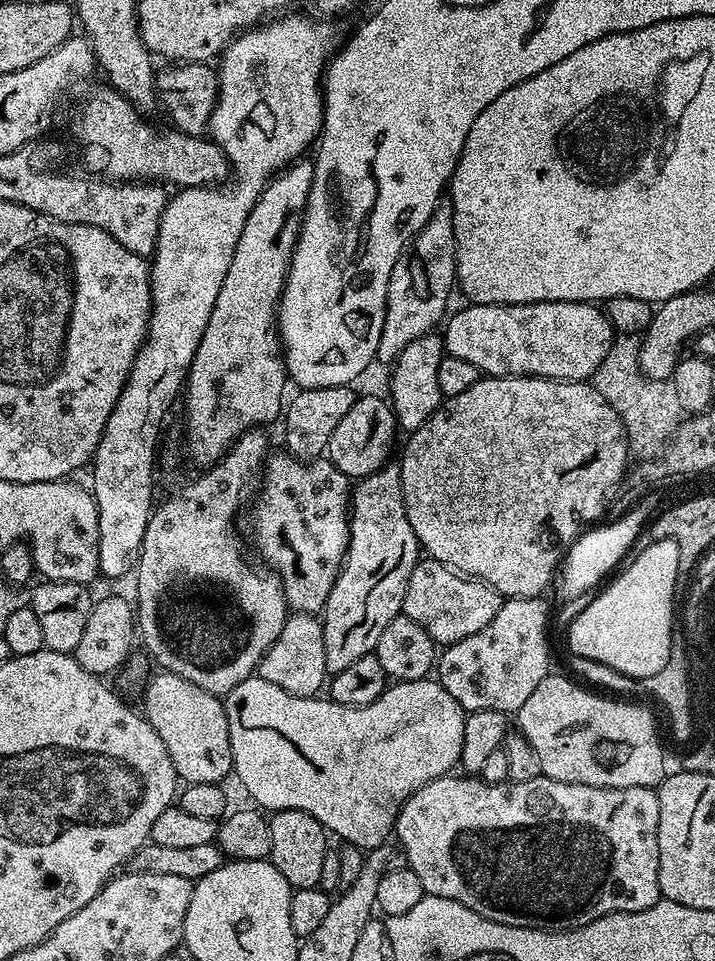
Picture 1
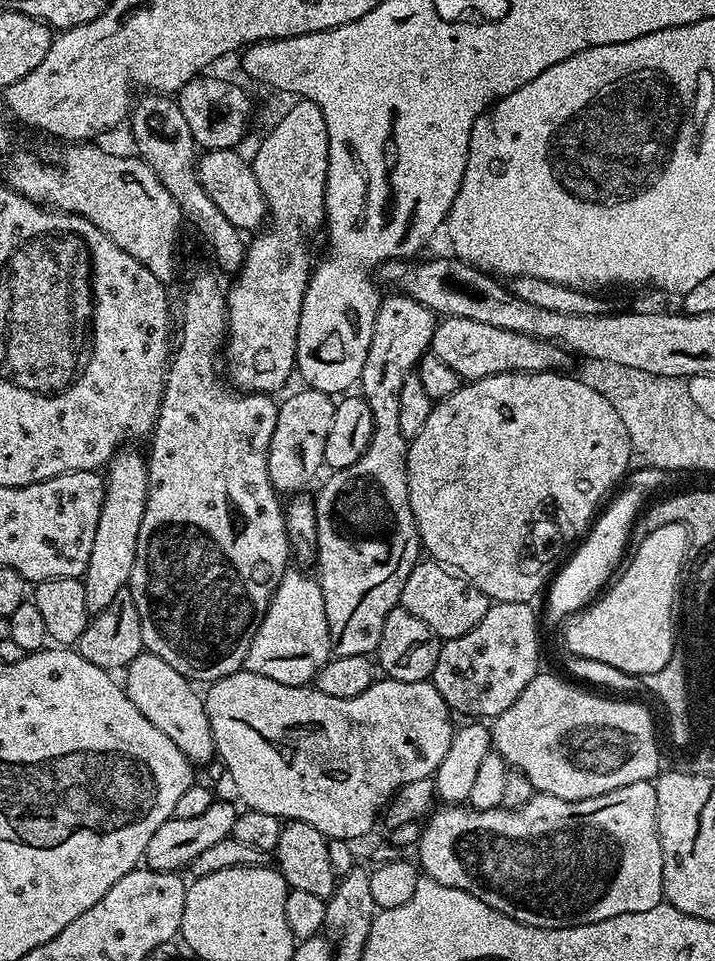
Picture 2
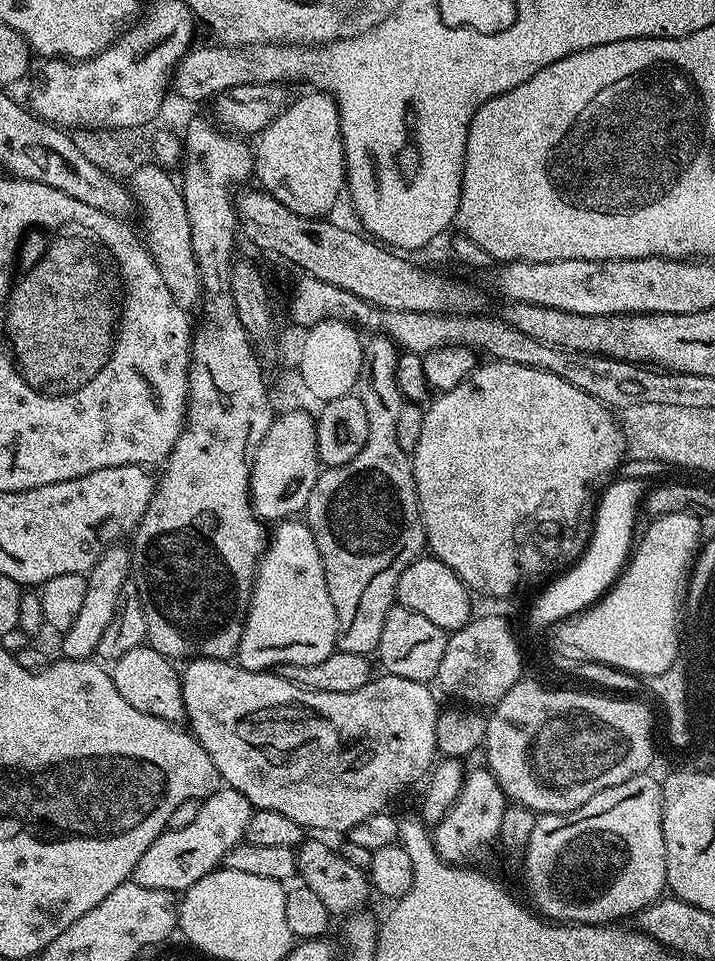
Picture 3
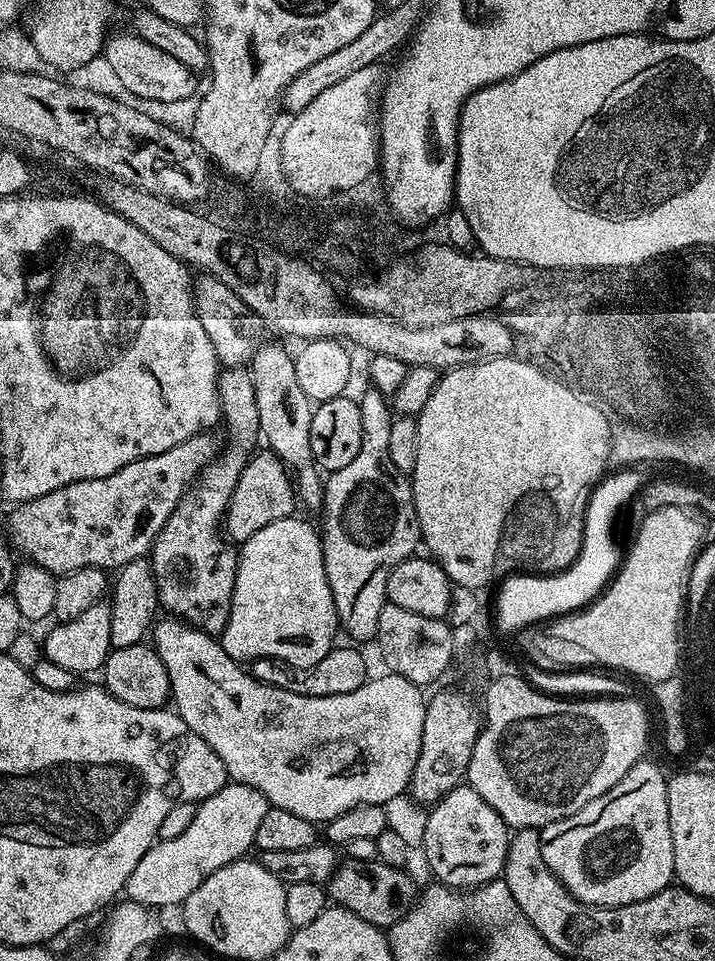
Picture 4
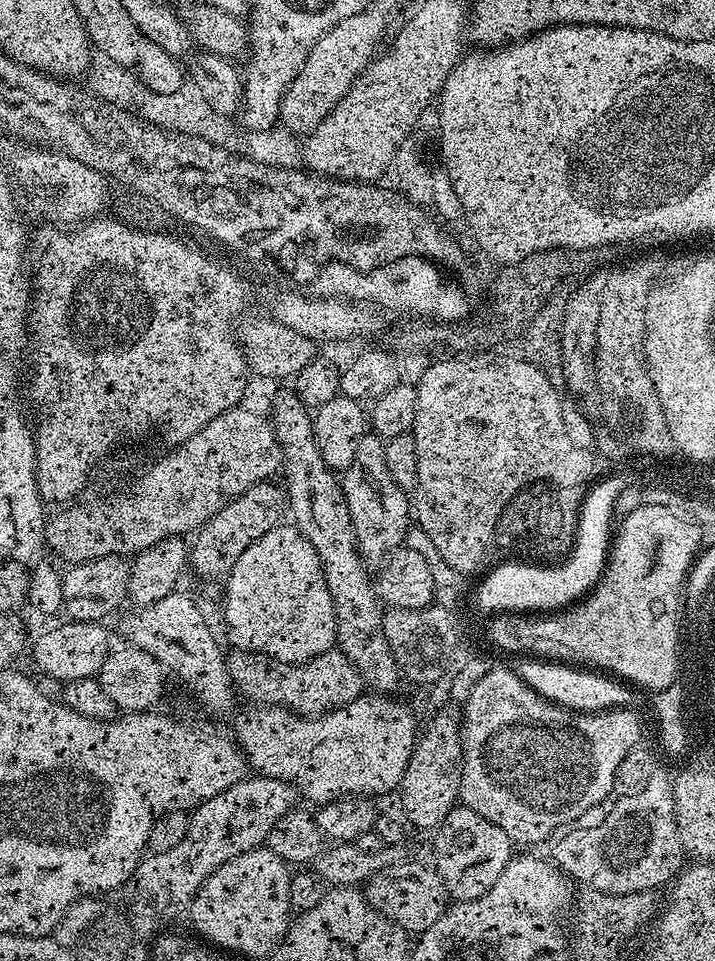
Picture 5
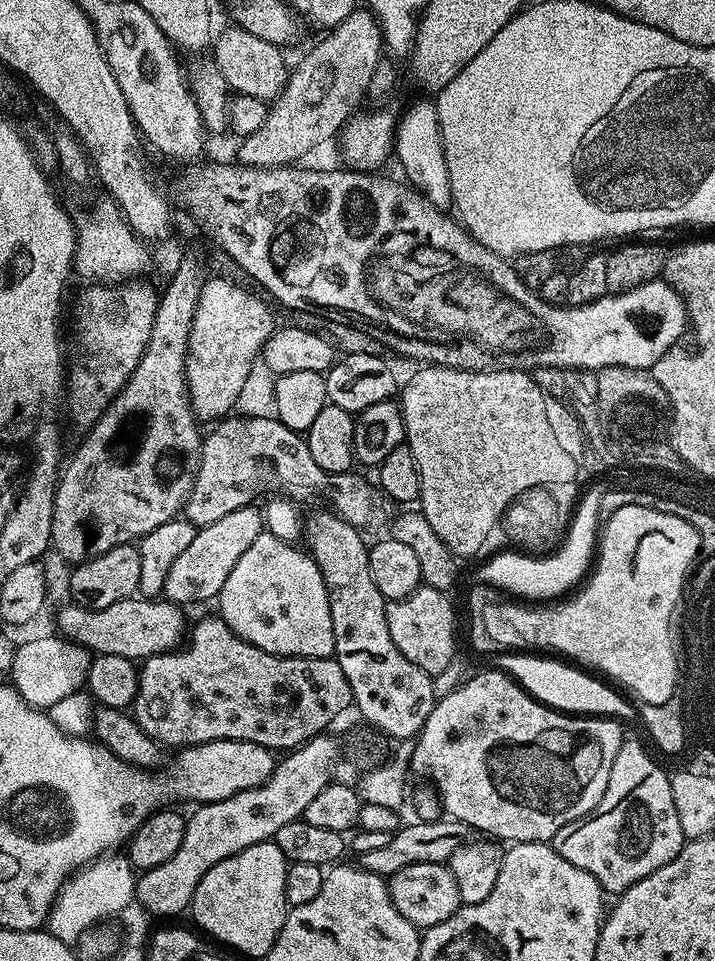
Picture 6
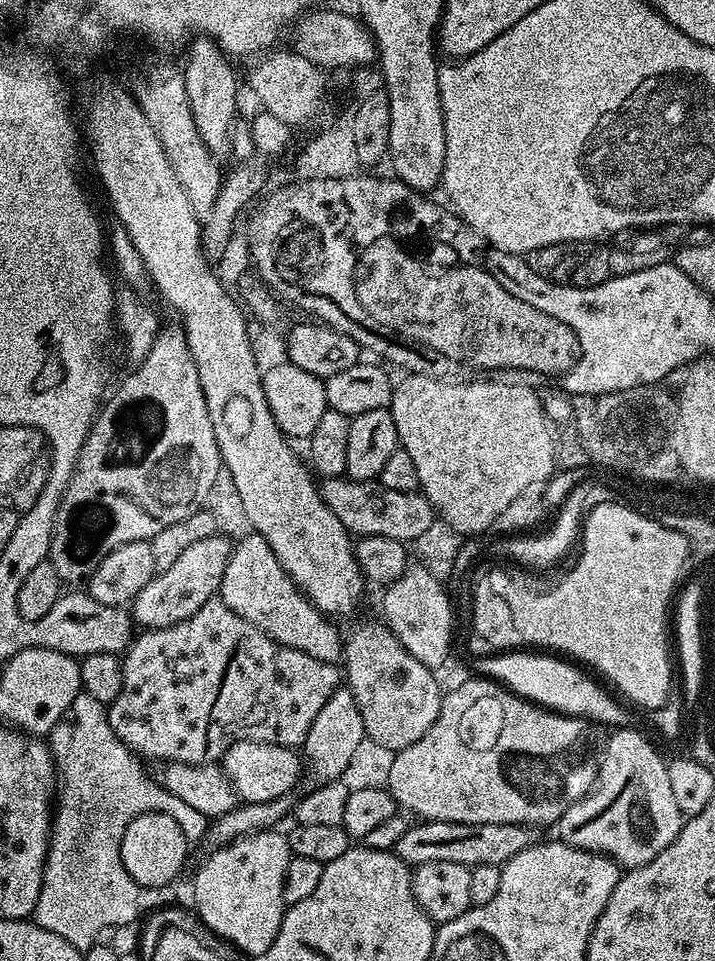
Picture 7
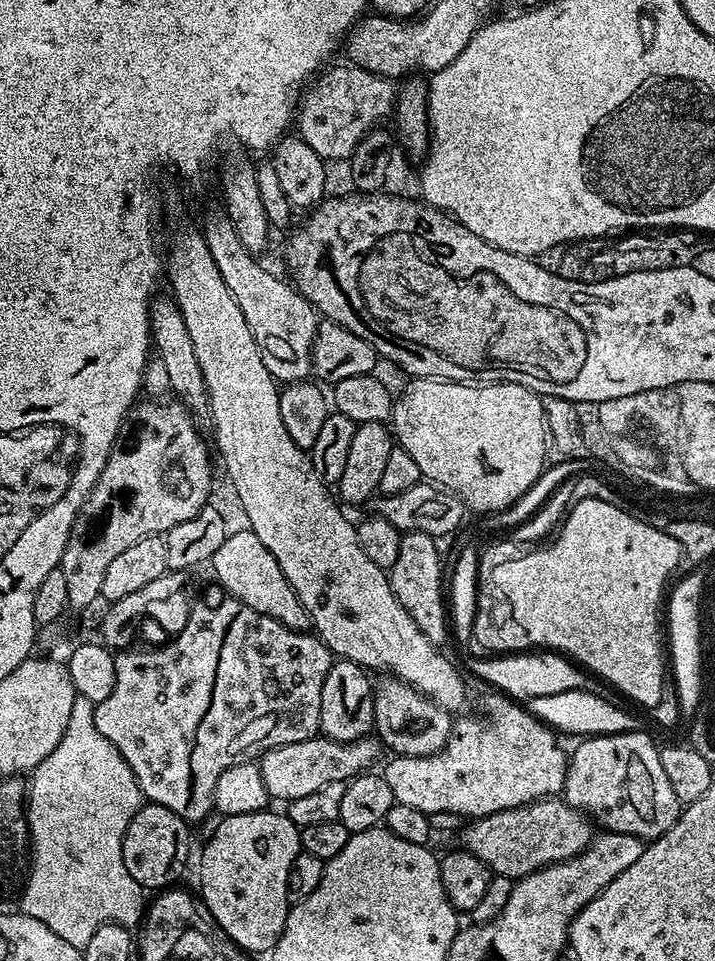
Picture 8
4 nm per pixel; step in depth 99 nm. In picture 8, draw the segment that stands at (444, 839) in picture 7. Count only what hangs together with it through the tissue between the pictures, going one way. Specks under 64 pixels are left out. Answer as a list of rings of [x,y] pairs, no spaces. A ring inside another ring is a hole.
[[[545,798],[535,800],[529,804],[519,804],[506,810],[498,810],[489,816],[475,817],[464,828],[460,840],[463,851],[472,852],[493,873],[498,876],[509,876],[514,882],[521,876],[528,876],[540,868],[546,868],[550,864],[561,864],[564,860],[574,858],[584,851],[594,839],[594,824],[581,809],[572,807],[563,798]]]

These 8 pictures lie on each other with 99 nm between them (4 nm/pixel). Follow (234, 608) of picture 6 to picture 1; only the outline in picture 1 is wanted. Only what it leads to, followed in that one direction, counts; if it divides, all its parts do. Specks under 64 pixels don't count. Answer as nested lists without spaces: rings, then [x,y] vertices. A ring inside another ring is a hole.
[[[312,614],[289,615],[282,626],[282,634],[278,634],[270,650],[260,659],[258,675],[295,696],[316,696],[319,688],[321,691],[325,687],[329,675],[323,623]]]

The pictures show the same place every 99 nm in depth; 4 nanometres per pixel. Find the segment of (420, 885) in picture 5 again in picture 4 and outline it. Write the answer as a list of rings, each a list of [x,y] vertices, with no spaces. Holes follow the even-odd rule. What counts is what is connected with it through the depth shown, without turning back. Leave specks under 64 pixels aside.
[[[378,858],[375,860],[345,859],[337,868],[336,873],[329,878],[326,891],[329,901],[333,905],[350,910],[358,914],[367,924],[375,928],[389,929],[406,915],[418,899],[418,887],[407,876],[404,868],[395,868],[383,864]]]

